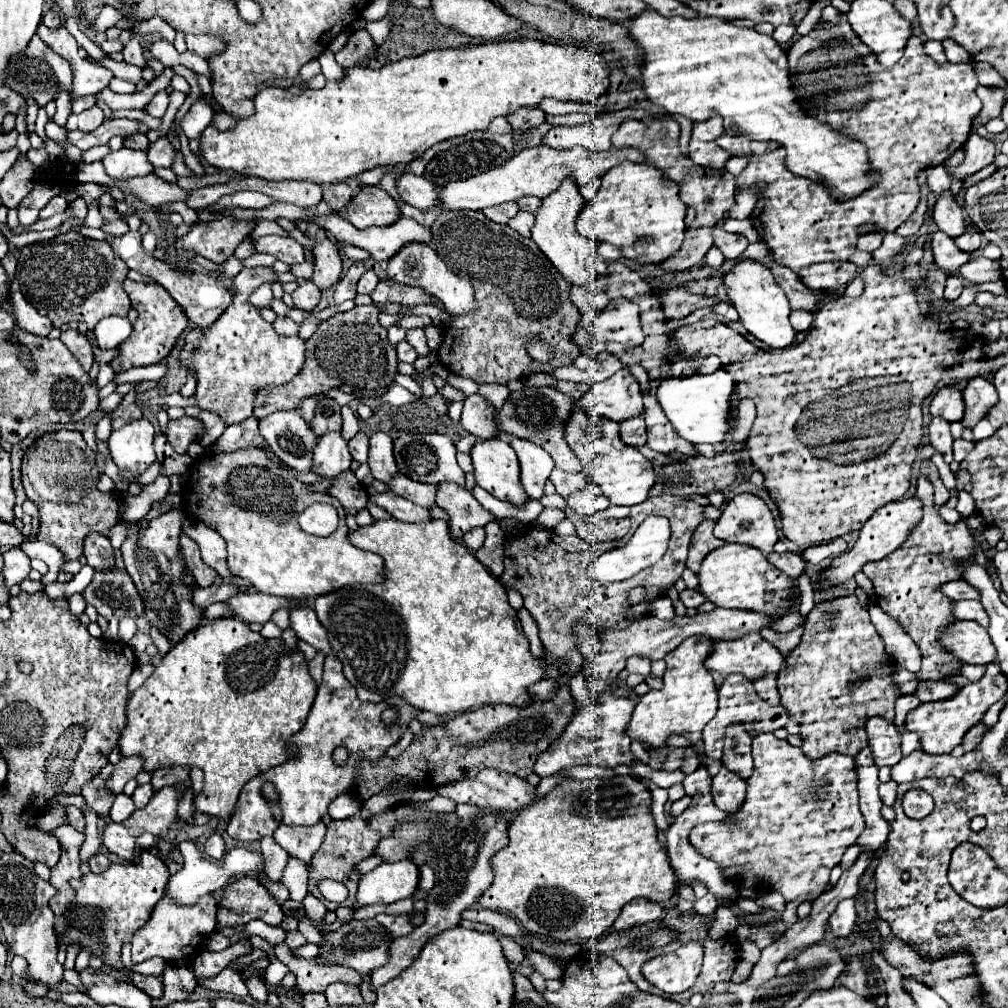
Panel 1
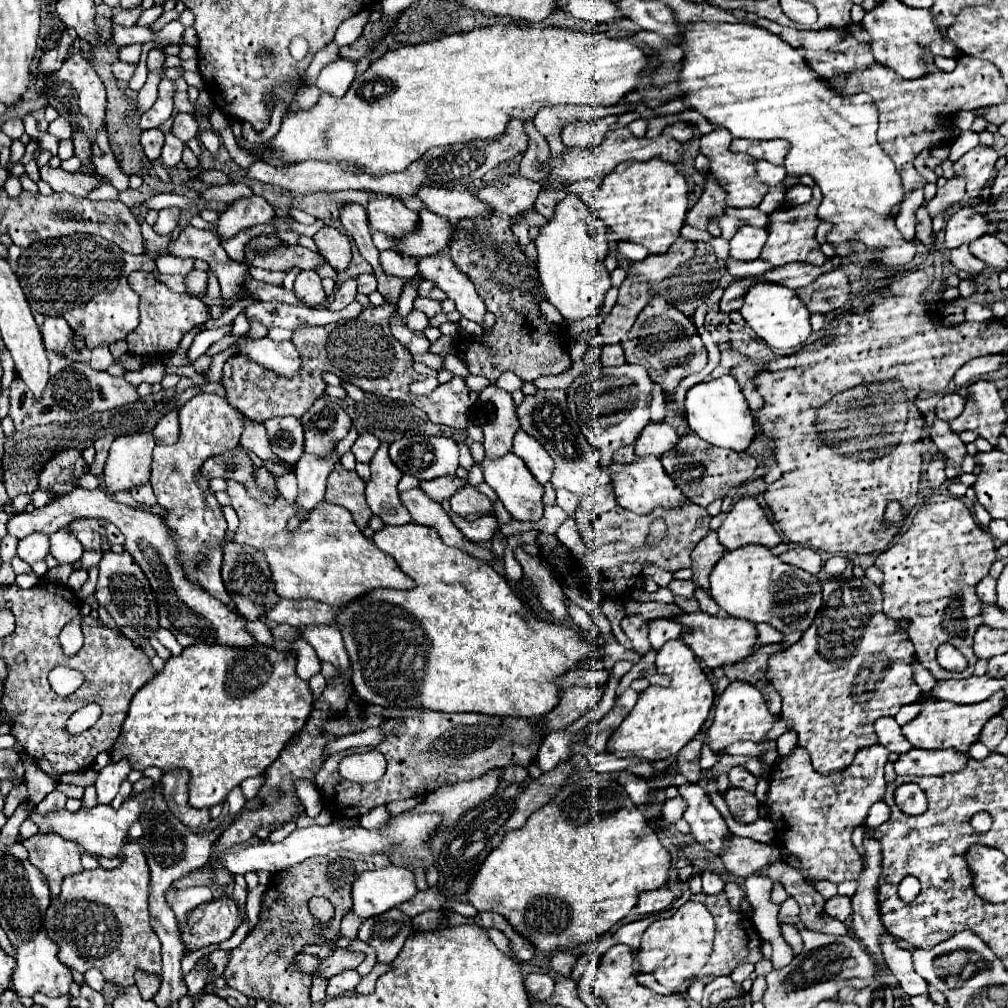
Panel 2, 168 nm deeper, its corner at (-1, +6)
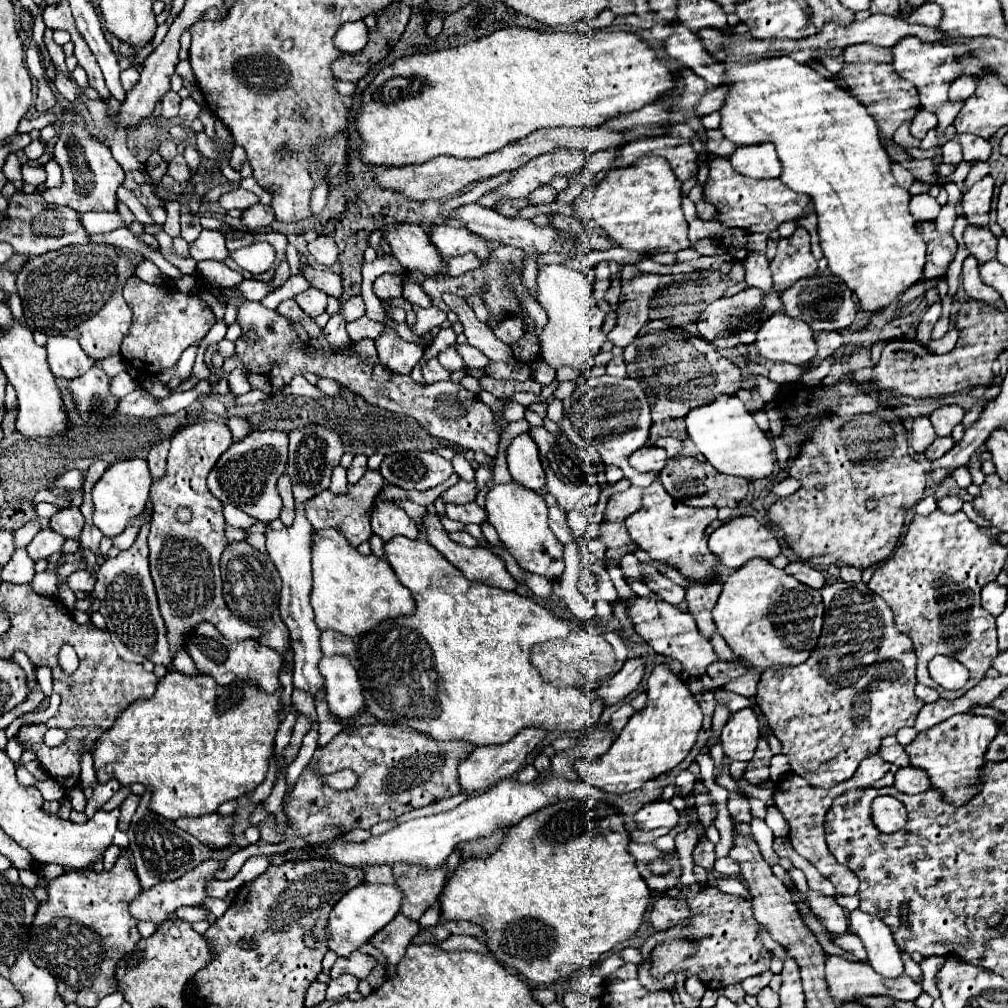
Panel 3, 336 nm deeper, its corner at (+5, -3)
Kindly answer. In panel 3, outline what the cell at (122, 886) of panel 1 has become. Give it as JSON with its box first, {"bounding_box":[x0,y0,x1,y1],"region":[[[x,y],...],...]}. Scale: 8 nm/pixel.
{"bounding_box":[30,857,142,1007],"region":[[[118,857],[112,871],[96,873],[92,869],[78,869],[78,871],[66,871],[64,875],[56,877],[48,885],[48,903],[40,903],[40,909],[32,923],[32,935],[30,935],[30,955],[32,961],[44,969],[48,969],[58,979],[58,993],[64,995],[66,1003],[78,1003],[80,1007],[96,1007],[98,1001],[110,993],[114,993],[116,987],[116,965],[118,961],[132,953],[136,943],[142,939],[136,929],[136,919],[130,915],[128,905],[142,893],[140,881],[128,861],[128,857]]]}

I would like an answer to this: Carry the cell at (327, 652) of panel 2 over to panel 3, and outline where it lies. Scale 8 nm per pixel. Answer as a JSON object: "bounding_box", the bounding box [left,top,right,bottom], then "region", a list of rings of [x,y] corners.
{"bounding_box":[320,655,364,719],"region":[[[332,655],[320,659],[320,673],[326,685],[326,699],[330,711],[340,719],[352,719],[364,709],[358,673],[346,655]]]}

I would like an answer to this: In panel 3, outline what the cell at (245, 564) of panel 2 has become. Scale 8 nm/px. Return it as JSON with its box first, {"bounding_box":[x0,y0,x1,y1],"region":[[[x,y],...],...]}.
{"bounding_box":[220,541,290,655],"region":[[[240,541],[224,549],[220,557],[220,567],[222,567],[222,581],[224,581],[224,599],[228,609],[248,625],[262,629],[262,635],[258,639],[260,645],[266,645],[280,655],[286,655],[290,651],[288,629],[284,629],[284,623],[280,621],[280,615],[276,609],[282,583],[270,557],[262,555],[260,551],[252,549],[248,543]]]}

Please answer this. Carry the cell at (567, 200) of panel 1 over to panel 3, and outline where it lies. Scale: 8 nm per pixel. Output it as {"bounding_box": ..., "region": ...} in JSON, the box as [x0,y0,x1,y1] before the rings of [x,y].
{"bounding_box":[536,265,606,373],"region":[[[542,265],[538,269],[536,283],[536,299],[548,313],[548,325],[540,335],[542,359],[556,369],[570,365],[572,369],[586,373],[592,367],[592,357],[606,341],[606,335],[600,331],[606,315],[592,297],[590,279],[582,271],[568,269],[566,265]]]}

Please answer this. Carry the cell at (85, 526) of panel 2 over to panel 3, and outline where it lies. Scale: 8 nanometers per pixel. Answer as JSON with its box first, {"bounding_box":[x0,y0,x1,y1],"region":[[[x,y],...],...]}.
{"bounding_box":[48,507,84,539],"region":[[[66,507],[60,509],[48,523],[56,533],[60,533],[66,539],[80,539],[84,529],[84,517],[78,507]]]}

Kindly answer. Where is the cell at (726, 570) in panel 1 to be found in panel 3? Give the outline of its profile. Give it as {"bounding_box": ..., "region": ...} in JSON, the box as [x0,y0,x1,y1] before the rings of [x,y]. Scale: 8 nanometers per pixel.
{"bounding_box":[712,559,824,671],"region":[[[752,559],[744,567],[724,577],[722,593],[712,609],[712,617],[714,617],[718,633],[732,647],[734,655],[740,657],[748,667],[758,667],[760,671],[766,671],[768,667],[798,665],[800,661],[808,659],[808,653],[816,647],[816,639],[822,631],[824,605],[822,605],[822,597],[818,589],[812,589],[796,581],[794,577],[786,575],[784,569],[776,569],[770,561]]]}

